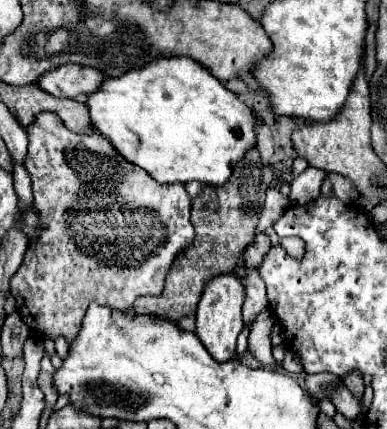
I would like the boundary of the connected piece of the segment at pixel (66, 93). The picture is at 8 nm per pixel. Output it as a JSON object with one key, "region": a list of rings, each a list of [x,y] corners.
{"region":[[[60,65],[52,71],[46,71],[36,81],[38,87],[54,97],[76,97],[80,93],[92,93],[102,83],[100,71],[80,65]]]}

